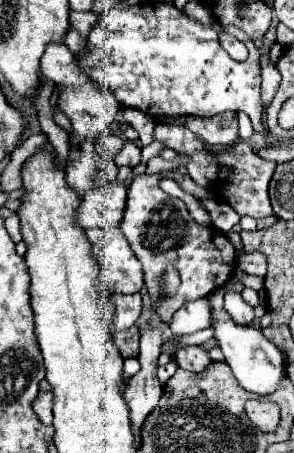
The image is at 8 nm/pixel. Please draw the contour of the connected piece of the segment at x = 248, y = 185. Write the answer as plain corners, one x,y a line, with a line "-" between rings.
239,142
233,148
229,148
227,152
219,154
221,194
219,194
219,180
217,180
213,190
215,190
217,198
227,202
237,214
241,214
241,216
245,214
245,216
251,216
251,218
267,218
267,216
273,214
269,194
267,194
267,186
269,186
269,180
271,180
275,166
277,166
275,162
263,160
259,154
255,154
247,142

